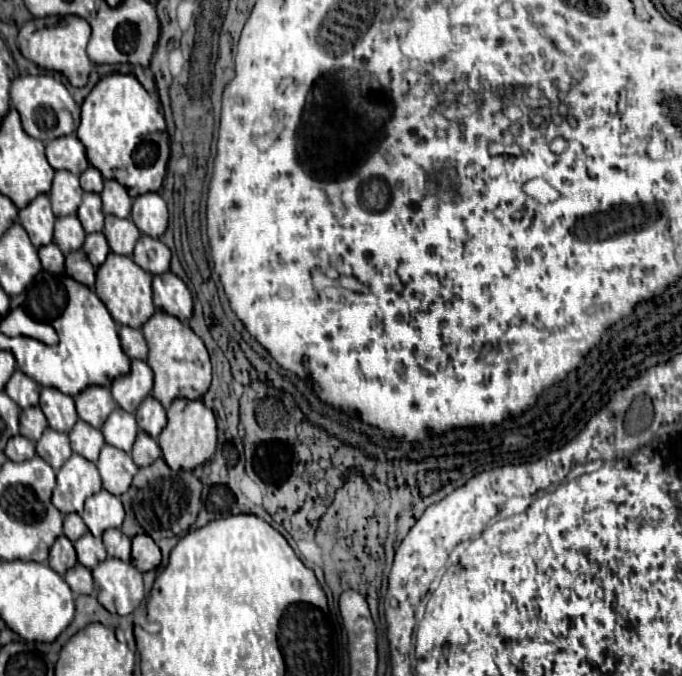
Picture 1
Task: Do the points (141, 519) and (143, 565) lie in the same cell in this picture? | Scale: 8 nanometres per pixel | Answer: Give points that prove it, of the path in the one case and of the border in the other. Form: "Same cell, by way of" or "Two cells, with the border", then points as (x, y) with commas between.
Two cells, with the border (131, 540), (136, 535), (148, 534), (157, 543)

